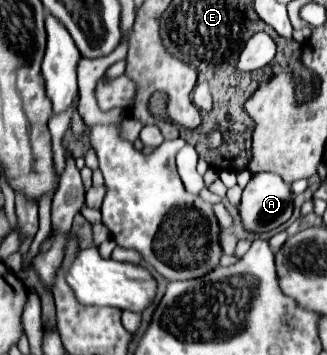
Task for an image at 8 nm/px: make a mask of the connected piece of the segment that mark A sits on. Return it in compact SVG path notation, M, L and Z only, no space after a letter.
M274 172L254 174L242 192L238 204L240 220L246 232L270 232L292 216L292 192Z

